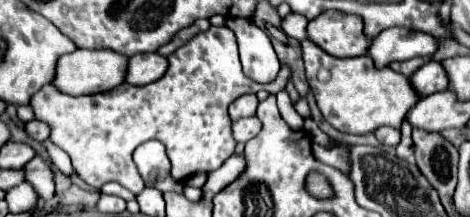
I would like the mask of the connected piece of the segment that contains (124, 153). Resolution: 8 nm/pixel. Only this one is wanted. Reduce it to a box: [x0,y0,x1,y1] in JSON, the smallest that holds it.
[31,27,289,195]

